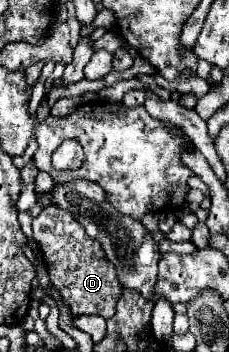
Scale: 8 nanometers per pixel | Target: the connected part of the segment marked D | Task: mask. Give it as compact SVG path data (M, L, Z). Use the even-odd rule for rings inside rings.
M46 206L34 220L34 238L38 240L38 250L46 264L52 286L60 292L60 298L70 306L72 314L96 314L102 318L112 318L116 300L120 298L120 282L116 278L114 264L106 258L100 242L86 236L84 228L74 220L70 212Z

